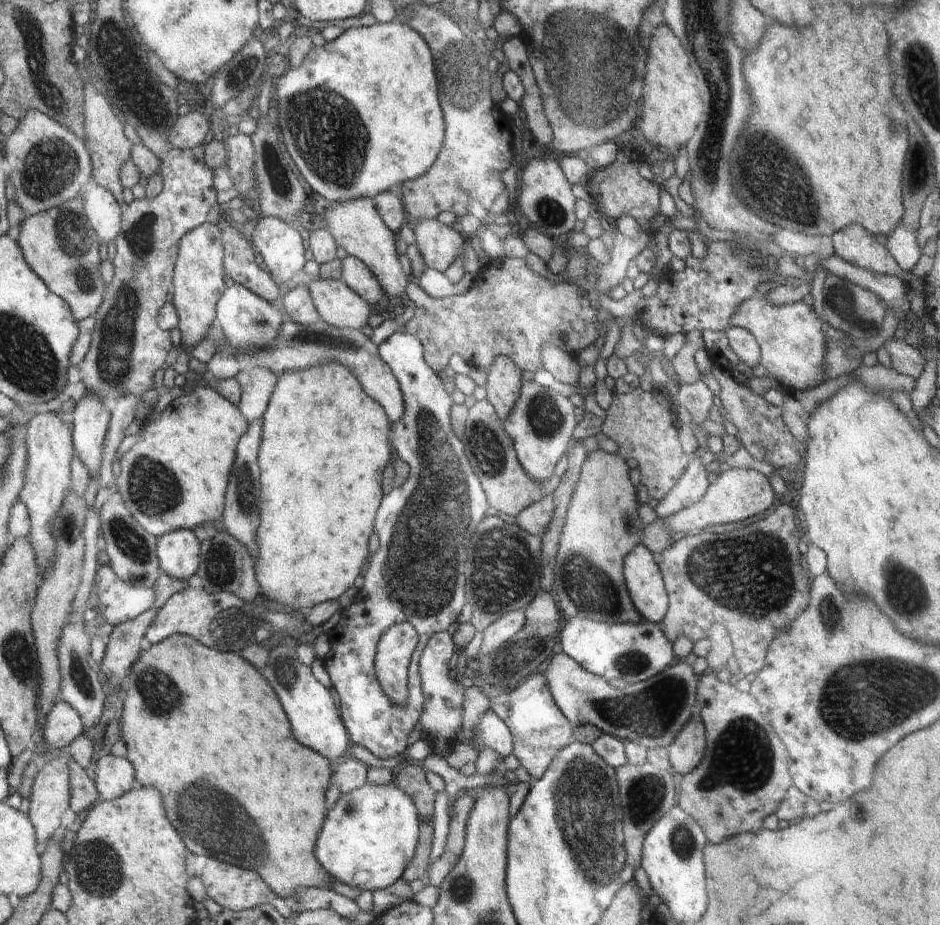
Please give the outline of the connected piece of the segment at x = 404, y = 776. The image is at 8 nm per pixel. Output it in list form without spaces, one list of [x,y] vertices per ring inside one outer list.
[[[410,761],[396,778],[396,786],[412,799],[416,810],[419,810],[421,822],[431,820],[437,795],[437,792],[426,781],[427,771],[421,762]]]

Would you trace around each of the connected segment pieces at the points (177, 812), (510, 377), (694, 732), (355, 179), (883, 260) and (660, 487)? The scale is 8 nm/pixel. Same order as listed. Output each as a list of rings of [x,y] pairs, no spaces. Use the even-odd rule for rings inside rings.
[[[172,635],[166,640],[152,645],[150,650],[145,650],[131,666],[131,672],[127,684],[123,690],[124,701],[121,716],[121,734],[127,746],[127,758],[134,764],[135,780],[137,785],[152,787],[159,790],[162,795],[163,807],[167,818],[171,820],[184,833],[184,842],[193,850],[194,855],[206,855],[219,859],[231,865],[257,870],[257,873],[264,879],[270,890],[279,897],[291,898],[294,889],[300,887],[325,887],[335,880],[324,870],[315,855],[315,846],[318,844],[320,828],[324,824],[326,816],[326,790],[330,786],[332,770],[327,758],[322,754],[298,744],[292,736],[292,730],[288,726],[288,718],[270,688],[270,684],[256,672],[246,660],[242,660],[236,654],[228,654],[228,650],[216,650],[202,644],[198,639],[188,635]],[[306,802],[310,814],[304,812],[302,818],[306,822],[300,824],[300,816],[296,810],[296,804]]]
[[[508,356],[496,358],[496,366],[487,372],[486,384],[483,386],[488,399],[500,418],[506,420],[515,408],[518,394],[522,392],[522,374]]]
[[[696,704],[696,710],[693,711],[688,726],[667,748],[671,770],[682,776],[694,773],[706,754],[706,729],[698,710]]]
[[[400,21],[378,22],[369,27],[352,27],[335,40],[324,43],[324,46],[313,46],[305,61],[298,68],[292,68],[292,70],[288,68],[284,72],[279,72],[275,77],[273,98],[278,98],[280,132],[282,132],[282,142],[286,144],[290,158],[294,160],[294,164],[298,166],[298,170],[302,172],[302,176],[306,178],[310,188],[314,192],[318,192],[322,198],[326,198],[328,202],[338,204],[338,202],[348,202],[348,200],[356,200],[362,196],[376,196],[376,194],[384,193],[384,190],[390,191],[390,188],[396,184],[414,180],[428,172],[428,168],[434,164],[434,160],[442,148],[444,116],[442,116],[442,108],[438,102],[438,81],[435,75],[434,57],[423,35]]]
[[[852,224],[848,230],[840,230],[840,234],[831,237],[834,253],[842,255],[847,261],[876,273],[895,277],[902,274],[891,251],[874,236],[868,236],[868,230],[863,226]]]
[[[646,383],[636,387],[628,393],[615,393],[611,405],[604,416],[603,433],[612,438],[618,444],[618,452],[624,454],[624,458],[634,458],[639,464],[641,482],[648,489],[650,498],[661,501],[675,488],[683,474],[691,465],[692,456],[688,450],[684,450],[684,442],[680,442],[680,414],[676,413],[676,402],[672,402],[672,396],[659,385]]]

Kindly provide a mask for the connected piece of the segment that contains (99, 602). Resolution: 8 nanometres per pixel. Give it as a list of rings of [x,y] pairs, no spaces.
[[[102,564],[95,573],[93,592],[97,610],[91,608],[91,614],[98,613],[108,628],[136,618],[154,602],[153,588],[128,586],[111,566]]]

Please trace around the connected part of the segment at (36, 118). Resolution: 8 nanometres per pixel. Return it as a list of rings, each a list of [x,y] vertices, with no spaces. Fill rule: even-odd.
[[[30,109],[4,144],[16,198],[27,216],[80,197],[93,178],[94,163],[85,140],[44,111]]]

